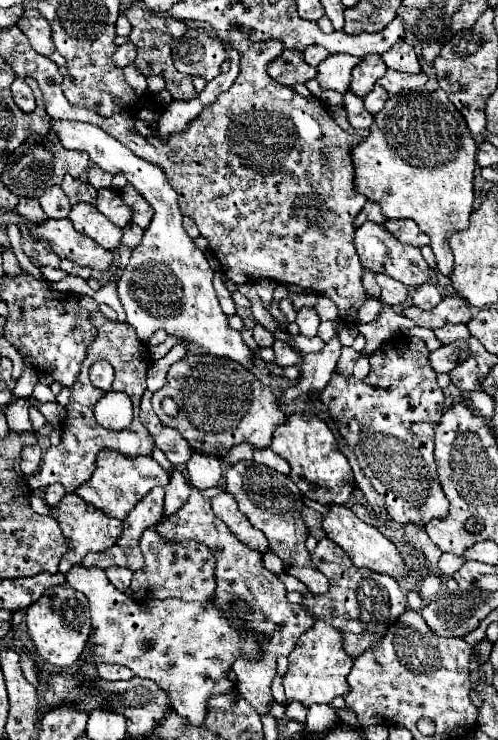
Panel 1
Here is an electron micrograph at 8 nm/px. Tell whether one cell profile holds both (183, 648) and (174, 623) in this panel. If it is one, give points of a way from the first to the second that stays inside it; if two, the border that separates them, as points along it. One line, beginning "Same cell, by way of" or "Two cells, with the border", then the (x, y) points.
Same cell, by way of (181, 637)

